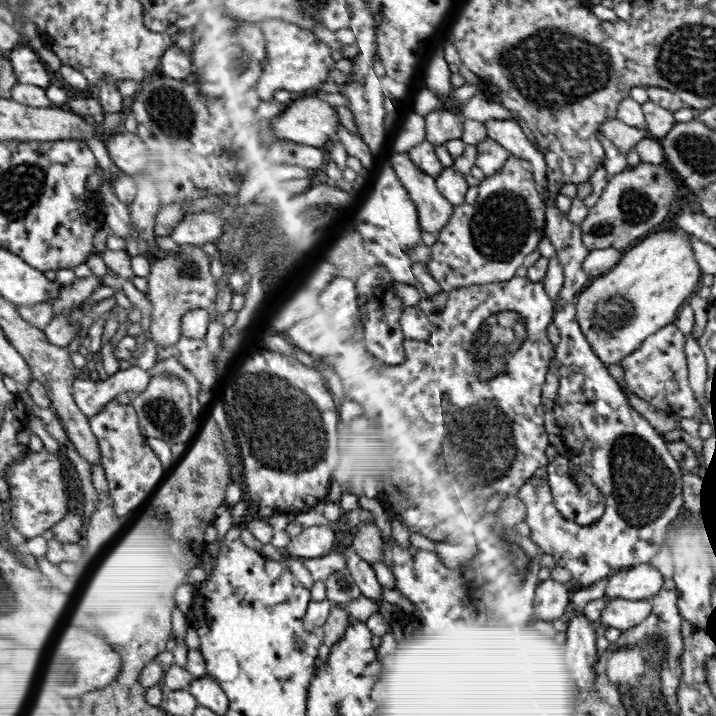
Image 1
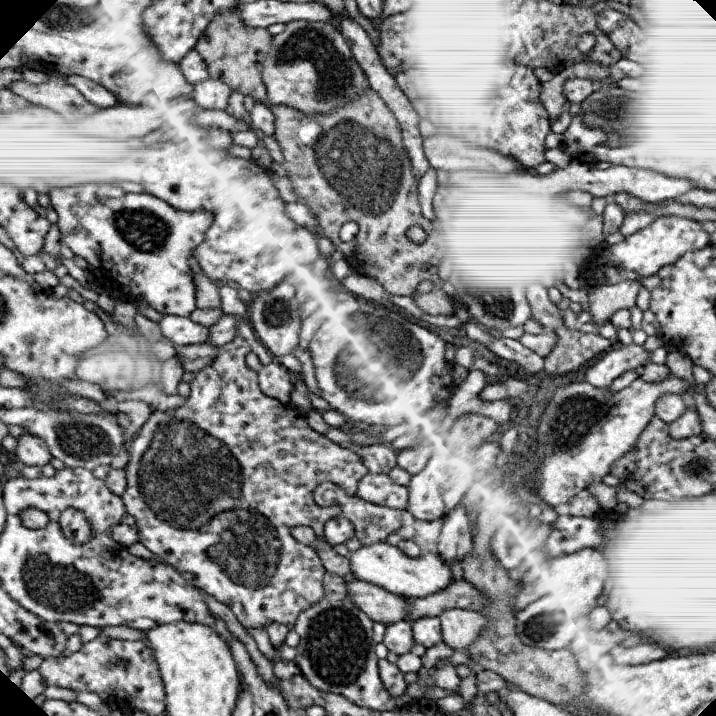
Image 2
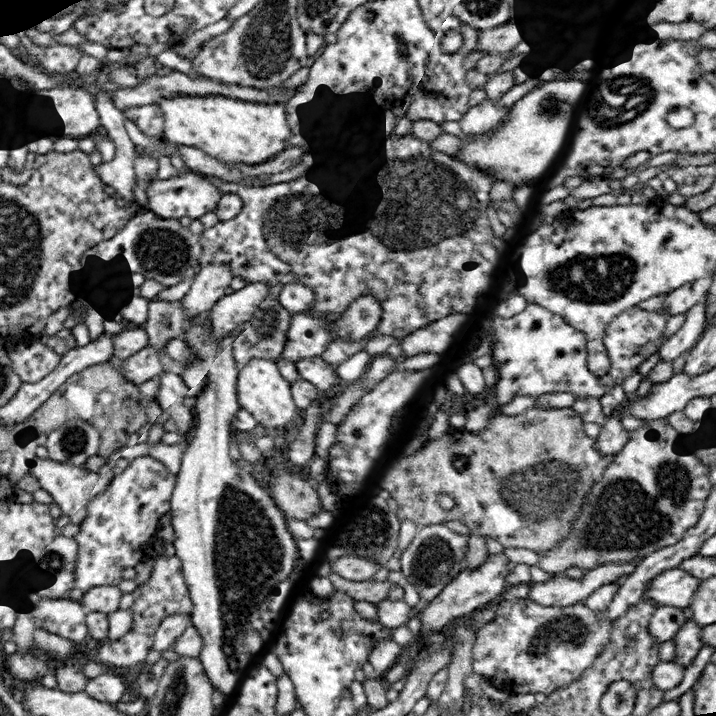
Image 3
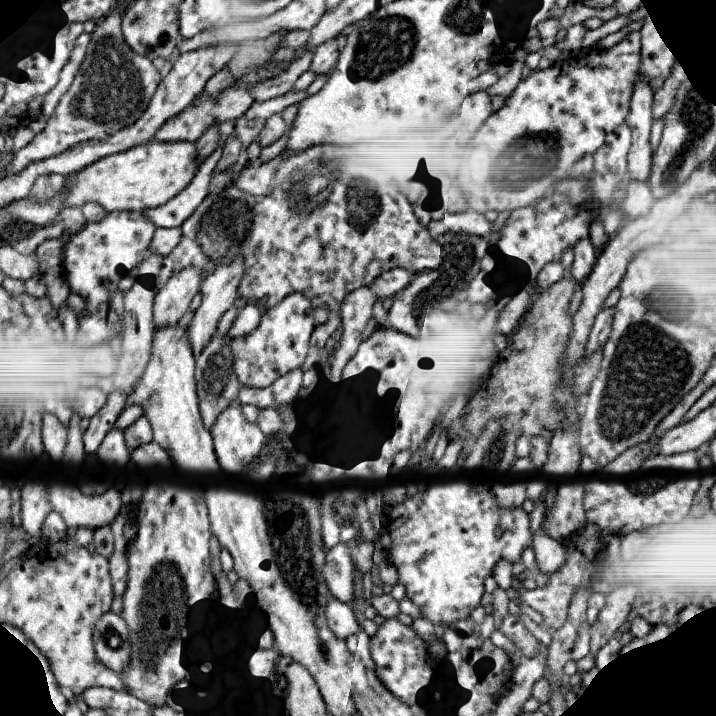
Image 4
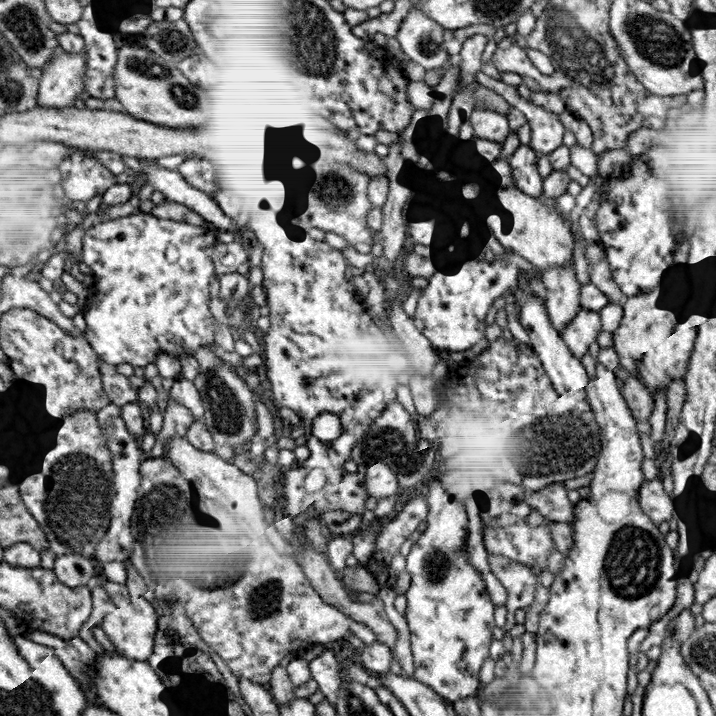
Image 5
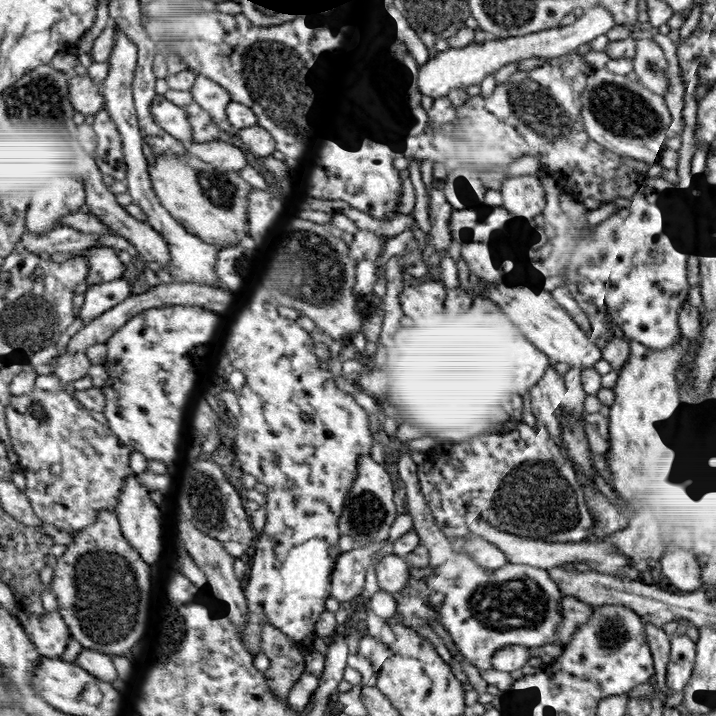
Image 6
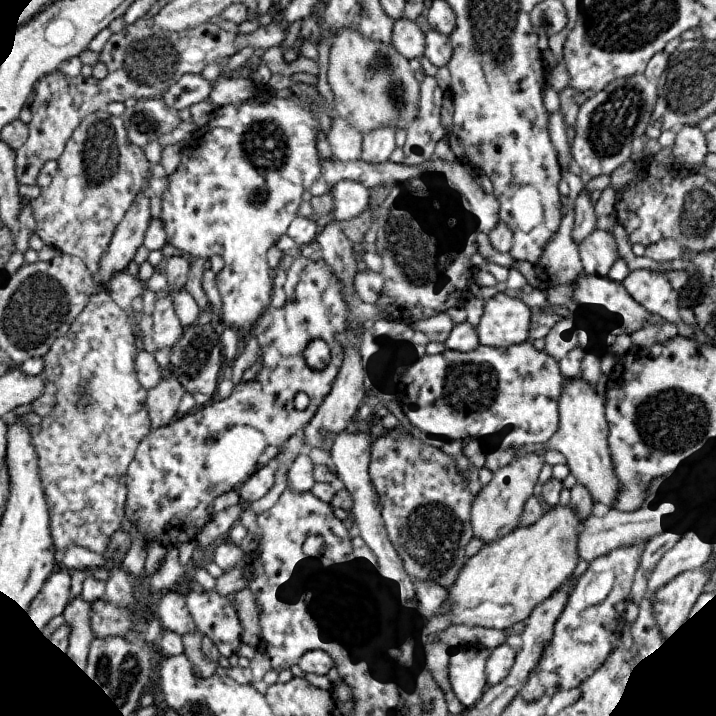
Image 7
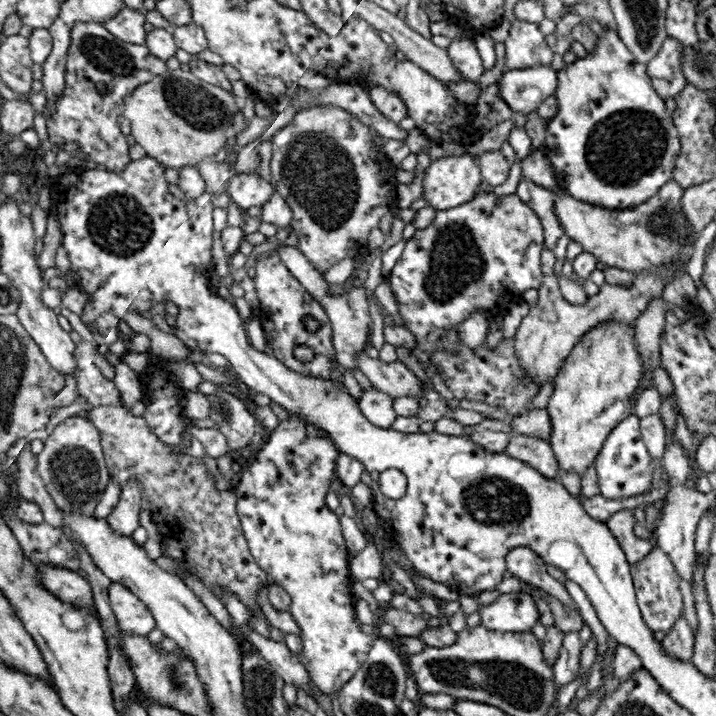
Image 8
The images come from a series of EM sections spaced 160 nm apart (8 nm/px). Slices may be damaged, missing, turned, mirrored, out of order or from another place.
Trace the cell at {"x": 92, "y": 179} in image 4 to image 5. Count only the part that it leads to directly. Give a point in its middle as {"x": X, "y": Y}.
{"x": 644, "y": 342}

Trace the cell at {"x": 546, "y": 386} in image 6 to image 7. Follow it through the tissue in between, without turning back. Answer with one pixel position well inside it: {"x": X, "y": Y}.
{"x": 495, "y": 511}

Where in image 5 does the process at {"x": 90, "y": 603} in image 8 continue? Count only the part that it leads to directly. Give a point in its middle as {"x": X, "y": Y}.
{"x": 38, "y": 596}

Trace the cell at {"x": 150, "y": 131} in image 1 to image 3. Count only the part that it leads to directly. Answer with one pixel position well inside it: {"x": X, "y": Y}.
{"x": 166, "y": 594}

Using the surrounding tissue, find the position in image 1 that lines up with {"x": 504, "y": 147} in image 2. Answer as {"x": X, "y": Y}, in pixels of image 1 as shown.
{"x": 61, "y": 474}

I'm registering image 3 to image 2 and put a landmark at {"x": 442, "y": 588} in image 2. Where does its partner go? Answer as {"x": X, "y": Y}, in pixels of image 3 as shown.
{"x": 163, "y": 376}

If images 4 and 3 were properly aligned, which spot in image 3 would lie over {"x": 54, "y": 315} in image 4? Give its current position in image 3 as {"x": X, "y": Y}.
{"x": 119, "y": 220}

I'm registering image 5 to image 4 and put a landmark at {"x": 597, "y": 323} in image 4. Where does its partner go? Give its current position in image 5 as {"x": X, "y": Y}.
{"x": 275, "y": 541}

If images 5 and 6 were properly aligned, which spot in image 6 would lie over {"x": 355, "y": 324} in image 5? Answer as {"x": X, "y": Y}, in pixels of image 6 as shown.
{"x": 329, "y": 398}

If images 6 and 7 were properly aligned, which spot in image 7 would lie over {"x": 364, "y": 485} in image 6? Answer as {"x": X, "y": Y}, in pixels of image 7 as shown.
{"x": 331, "y": 419}

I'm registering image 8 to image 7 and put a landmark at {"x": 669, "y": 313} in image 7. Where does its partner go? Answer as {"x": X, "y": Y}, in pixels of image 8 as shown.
{"x": 554, "y": 65}

